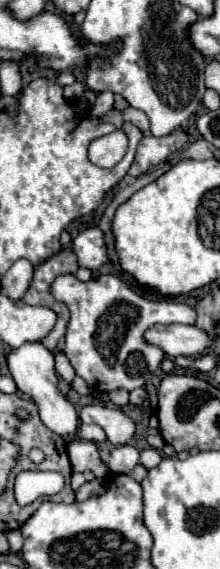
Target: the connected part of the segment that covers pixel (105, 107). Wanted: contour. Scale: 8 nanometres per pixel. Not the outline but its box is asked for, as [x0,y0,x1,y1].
[91,91,113,115]

